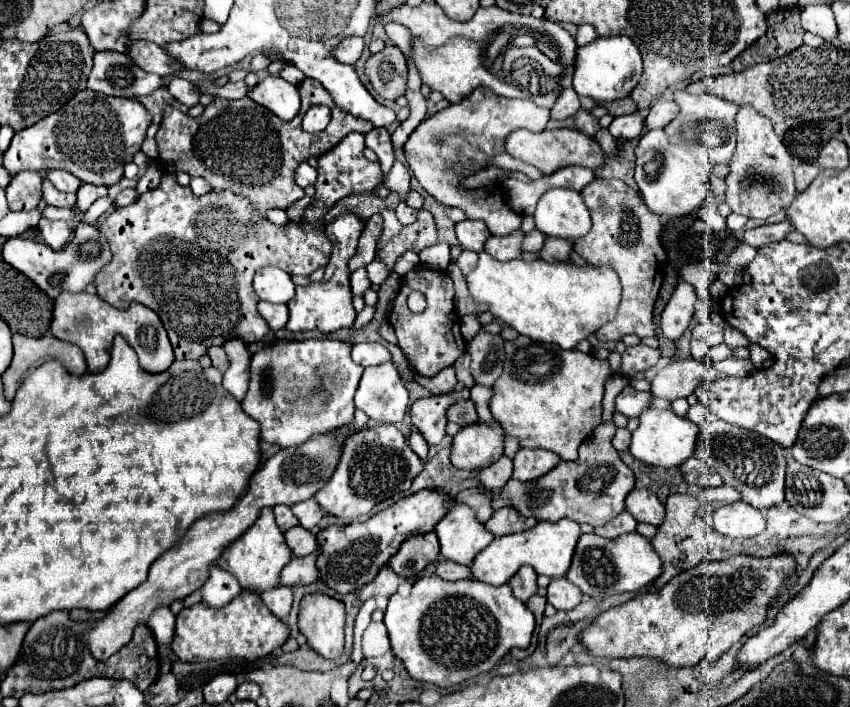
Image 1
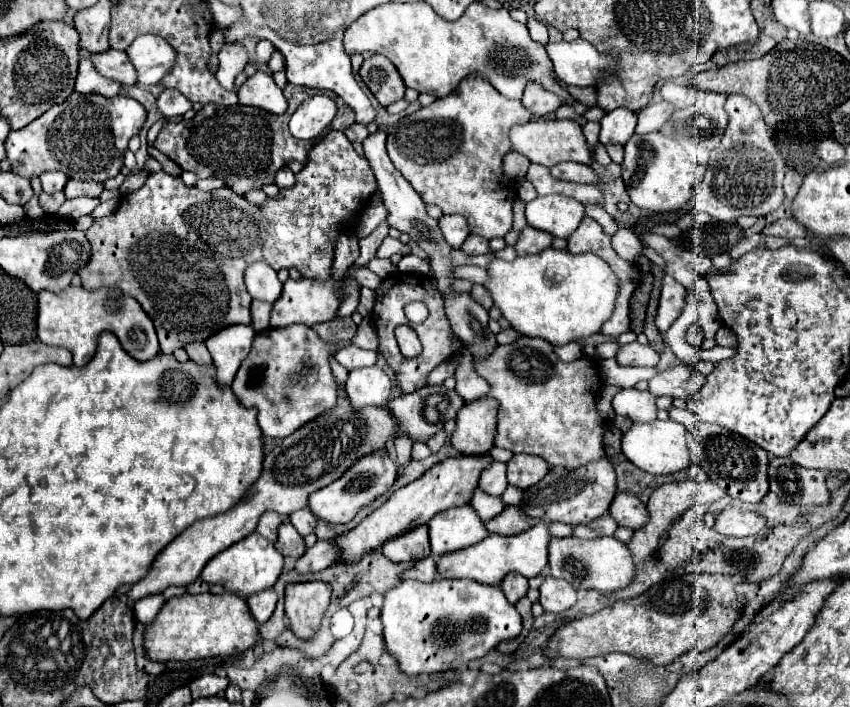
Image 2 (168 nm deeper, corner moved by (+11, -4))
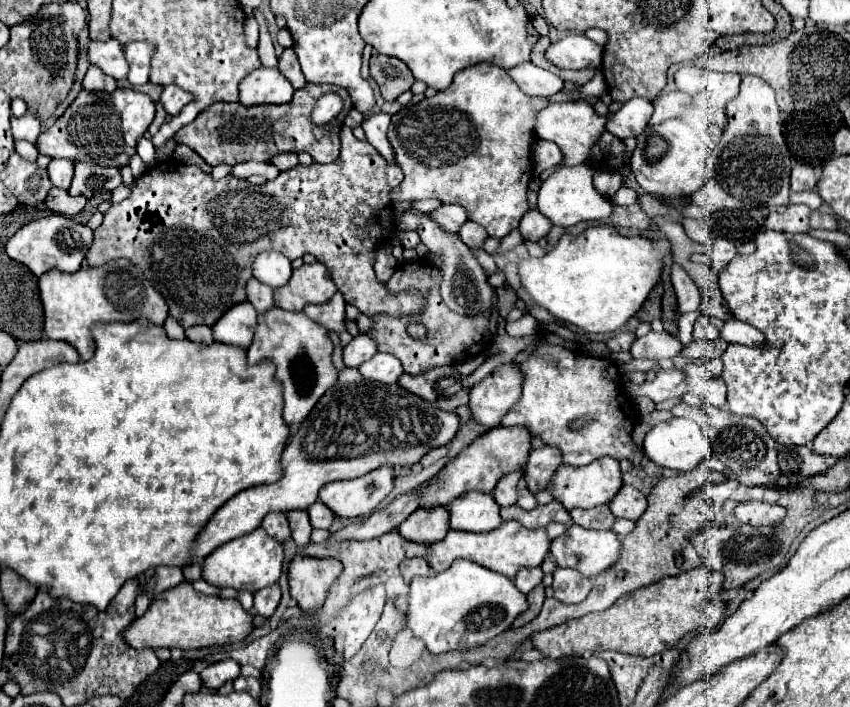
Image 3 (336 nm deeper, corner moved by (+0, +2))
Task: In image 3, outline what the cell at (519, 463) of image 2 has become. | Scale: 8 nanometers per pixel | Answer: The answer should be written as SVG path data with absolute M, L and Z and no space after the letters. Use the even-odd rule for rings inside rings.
M544 445L540 449L532 449L528 463L524 467L524 477L528 481L528 489L532 493L548 489L548 485L560 465L562 465L560 449L550 447L550 445Z

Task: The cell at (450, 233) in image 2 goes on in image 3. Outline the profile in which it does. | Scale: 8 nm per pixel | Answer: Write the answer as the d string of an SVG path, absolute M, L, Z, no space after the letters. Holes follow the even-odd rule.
M442 205L442 207L434 209L430 215L436 221L436 225L448 233L458 233L460 225L468 219L464 207L460 207L460 205Z

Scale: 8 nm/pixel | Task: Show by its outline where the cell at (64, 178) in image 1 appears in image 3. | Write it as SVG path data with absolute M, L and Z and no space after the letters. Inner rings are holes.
M52 159L50 165L48 165L50 181L60 189L68 189L70 187L72 173L74 173L74 163L70 159Z

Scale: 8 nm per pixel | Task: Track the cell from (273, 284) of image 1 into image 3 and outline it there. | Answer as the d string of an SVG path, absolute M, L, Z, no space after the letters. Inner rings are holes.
M264 251L260 253L254 263L252 263L254 277L272 289L278 289L288 283L292 275L292 265L290 259L278 251Z

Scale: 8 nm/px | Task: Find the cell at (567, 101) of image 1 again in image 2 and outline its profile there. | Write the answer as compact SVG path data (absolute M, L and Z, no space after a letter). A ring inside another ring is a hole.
M529 83L525 87L523 105L533 113L533 117L545 117L549 113L555 113L561 105L565 105L565 101L559 95L545 91L541 85Z

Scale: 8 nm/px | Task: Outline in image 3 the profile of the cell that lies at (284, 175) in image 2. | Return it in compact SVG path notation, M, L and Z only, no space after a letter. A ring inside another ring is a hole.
M280 153L272 157L272 163L280 169L280 171L288 171L290 167L298 165L298 155L296 153Z

